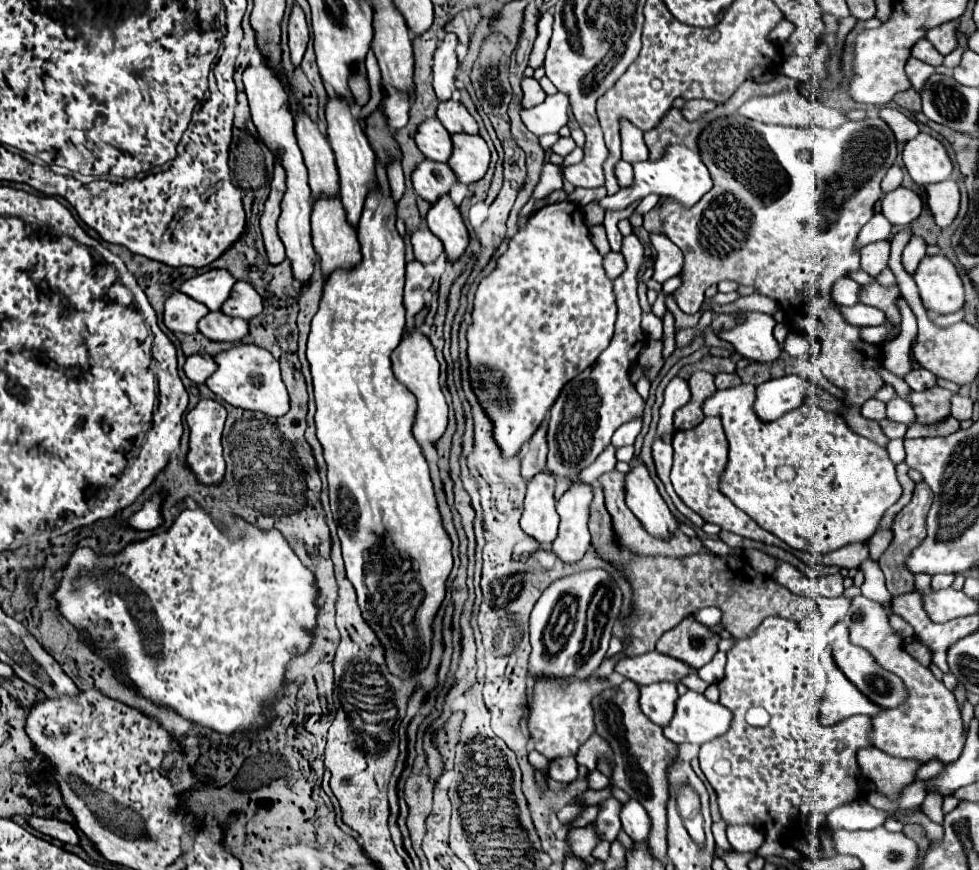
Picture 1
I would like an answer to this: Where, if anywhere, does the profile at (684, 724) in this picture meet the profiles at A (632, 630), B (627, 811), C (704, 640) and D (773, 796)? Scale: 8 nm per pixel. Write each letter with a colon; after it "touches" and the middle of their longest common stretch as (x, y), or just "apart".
A: apart
B: apart
C: apart
D: touches (729, 725)

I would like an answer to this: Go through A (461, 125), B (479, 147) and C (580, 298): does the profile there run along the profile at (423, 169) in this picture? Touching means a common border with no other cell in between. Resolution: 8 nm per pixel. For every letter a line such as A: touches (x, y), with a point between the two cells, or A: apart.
A: apart
B: touches (452, 171)
C: apart

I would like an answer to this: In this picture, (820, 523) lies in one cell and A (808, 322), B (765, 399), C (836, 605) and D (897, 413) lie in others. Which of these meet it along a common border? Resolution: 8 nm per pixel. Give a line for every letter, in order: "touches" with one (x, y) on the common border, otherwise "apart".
A: touches (860, 434)
B: touches (776, 418)
C: apart
D: apart

